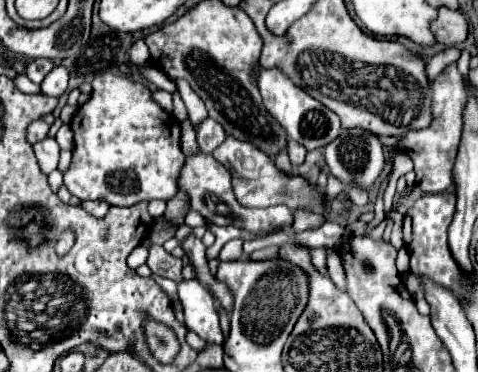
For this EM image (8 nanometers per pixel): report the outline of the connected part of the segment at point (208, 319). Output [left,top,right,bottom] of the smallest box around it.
[178,279,224,343]

